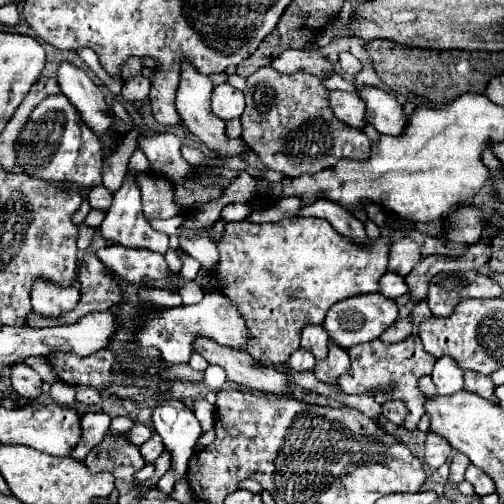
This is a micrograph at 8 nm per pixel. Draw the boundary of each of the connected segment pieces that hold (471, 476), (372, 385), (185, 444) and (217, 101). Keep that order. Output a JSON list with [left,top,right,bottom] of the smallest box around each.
[[465,464,495,496],[339,336,435,430],[153,398,201,494],[211,84,245,120]]

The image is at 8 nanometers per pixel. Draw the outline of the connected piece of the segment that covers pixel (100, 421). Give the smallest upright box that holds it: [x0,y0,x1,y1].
[71,412,111,460]

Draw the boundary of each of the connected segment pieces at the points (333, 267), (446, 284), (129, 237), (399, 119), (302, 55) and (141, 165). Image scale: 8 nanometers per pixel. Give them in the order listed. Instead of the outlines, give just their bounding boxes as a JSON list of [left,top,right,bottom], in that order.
[[211,216,387,364],[429,272,501,316],[99,178,169,252],[355,86,407,134],[271,50,333,76],[129,149,151,172]]

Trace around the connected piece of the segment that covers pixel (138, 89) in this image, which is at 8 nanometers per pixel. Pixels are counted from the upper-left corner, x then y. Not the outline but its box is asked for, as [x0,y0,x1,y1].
[121,76,151,102]

